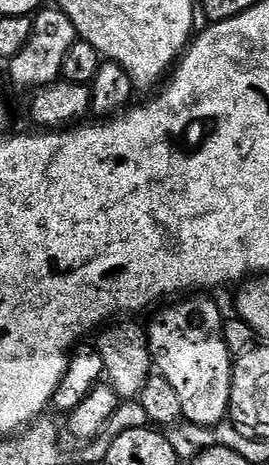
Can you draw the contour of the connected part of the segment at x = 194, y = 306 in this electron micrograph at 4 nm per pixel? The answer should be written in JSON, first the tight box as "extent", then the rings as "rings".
{"extent":[148,294,234,428],"rings":[[[194,294],[181,302],[171,303],[174,304],[171,308],[159,307],[153,313],[153,316],[155,315],[154,321],[148,324],[148,335],[150,338],[150,358],[153,367],[176,390],[176,395],[179,398],[178,408],[180,412],[186,415],[183,417],[191,424],[213,428],[214,425],[223,423],[230,411],[234,360],[226,341],[224,315],[222,316],[221,310],[218,309],[217,302],[209,300],[206,296],[209,295]]]}

